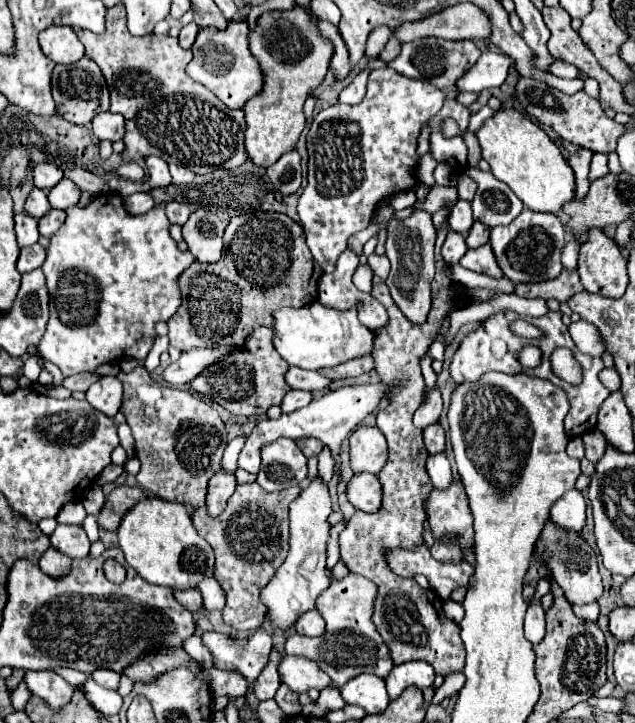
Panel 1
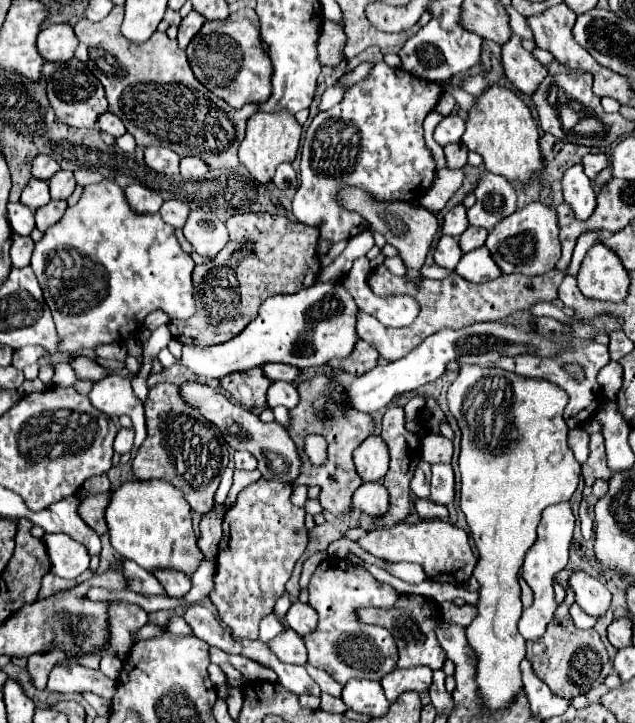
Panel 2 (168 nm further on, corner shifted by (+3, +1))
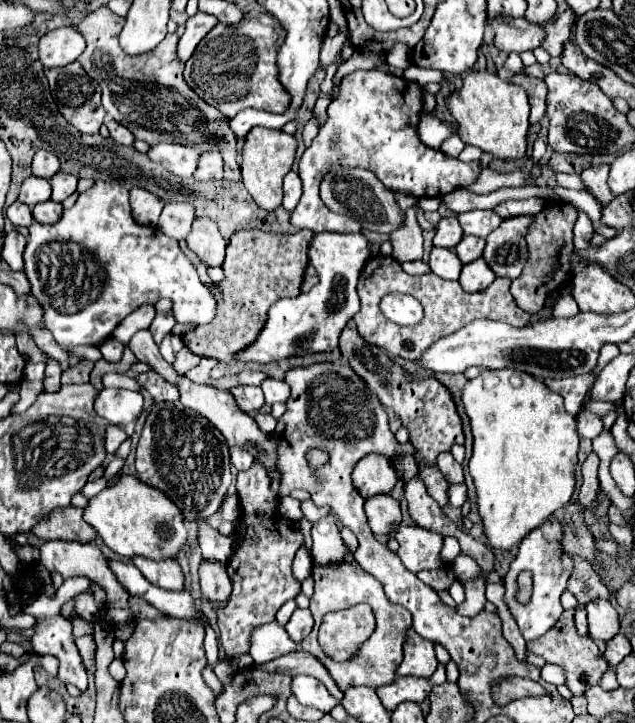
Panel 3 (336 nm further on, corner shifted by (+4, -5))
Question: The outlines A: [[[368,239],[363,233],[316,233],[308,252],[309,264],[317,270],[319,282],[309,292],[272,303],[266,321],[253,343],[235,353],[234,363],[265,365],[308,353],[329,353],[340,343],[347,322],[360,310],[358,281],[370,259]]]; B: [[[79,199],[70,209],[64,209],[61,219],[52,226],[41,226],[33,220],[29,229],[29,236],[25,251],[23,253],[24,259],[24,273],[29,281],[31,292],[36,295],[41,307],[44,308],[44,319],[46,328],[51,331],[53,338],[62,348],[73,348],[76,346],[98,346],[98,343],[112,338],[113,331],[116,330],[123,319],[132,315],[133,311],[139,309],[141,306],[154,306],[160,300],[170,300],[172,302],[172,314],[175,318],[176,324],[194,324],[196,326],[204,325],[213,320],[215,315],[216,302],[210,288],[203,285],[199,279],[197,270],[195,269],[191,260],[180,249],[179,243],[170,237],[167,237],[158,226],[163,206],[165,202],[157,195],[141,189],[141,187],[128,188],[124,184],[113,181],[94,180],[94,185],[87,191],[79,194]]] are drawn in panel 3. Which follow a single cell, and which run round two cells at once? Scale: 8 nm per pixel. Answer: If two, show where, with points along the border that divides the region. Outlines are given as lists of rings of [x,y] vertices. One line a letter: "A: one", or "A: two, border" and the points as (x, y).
A: one
B: two, border (130, 188), (129, 205), (132, 218), (140, 224), (157, 226)

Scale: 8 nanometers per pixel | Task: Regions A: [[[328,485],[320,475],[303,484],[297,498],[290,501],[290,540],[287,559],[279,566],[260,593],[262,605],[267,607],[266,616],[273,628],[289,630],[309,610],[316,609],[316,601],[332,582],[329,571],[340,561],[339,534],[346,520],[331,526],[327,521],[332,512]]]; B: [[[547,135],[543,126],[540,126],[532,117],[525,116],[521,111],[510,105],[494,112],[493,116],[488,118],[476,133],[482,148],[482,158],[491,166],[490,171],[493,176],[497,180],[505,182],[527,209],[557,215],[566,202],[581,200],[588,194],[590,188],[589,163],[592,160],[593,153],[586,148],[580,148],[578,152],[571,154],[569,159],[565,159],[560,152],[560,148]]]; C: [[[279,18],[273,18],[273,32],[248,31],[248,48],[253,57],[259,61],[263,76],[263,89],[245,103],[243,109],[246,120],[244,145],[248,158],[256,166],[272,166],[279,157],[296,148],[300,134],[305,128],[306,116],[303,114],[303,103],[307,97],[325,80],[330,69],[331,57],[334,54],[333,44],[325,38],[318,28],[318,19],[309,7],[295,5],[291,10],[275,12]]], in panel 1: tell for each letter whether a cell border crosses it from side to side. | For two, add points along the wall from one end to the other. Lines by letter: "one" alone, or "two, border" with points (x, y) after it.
A: two, border (332, 526), (328, 530), (329, 537), (326, 541), (326, 566), (329, 570)
B: two, border (568, 159), (568, 165), (573, 172), (575, 199)
C: one

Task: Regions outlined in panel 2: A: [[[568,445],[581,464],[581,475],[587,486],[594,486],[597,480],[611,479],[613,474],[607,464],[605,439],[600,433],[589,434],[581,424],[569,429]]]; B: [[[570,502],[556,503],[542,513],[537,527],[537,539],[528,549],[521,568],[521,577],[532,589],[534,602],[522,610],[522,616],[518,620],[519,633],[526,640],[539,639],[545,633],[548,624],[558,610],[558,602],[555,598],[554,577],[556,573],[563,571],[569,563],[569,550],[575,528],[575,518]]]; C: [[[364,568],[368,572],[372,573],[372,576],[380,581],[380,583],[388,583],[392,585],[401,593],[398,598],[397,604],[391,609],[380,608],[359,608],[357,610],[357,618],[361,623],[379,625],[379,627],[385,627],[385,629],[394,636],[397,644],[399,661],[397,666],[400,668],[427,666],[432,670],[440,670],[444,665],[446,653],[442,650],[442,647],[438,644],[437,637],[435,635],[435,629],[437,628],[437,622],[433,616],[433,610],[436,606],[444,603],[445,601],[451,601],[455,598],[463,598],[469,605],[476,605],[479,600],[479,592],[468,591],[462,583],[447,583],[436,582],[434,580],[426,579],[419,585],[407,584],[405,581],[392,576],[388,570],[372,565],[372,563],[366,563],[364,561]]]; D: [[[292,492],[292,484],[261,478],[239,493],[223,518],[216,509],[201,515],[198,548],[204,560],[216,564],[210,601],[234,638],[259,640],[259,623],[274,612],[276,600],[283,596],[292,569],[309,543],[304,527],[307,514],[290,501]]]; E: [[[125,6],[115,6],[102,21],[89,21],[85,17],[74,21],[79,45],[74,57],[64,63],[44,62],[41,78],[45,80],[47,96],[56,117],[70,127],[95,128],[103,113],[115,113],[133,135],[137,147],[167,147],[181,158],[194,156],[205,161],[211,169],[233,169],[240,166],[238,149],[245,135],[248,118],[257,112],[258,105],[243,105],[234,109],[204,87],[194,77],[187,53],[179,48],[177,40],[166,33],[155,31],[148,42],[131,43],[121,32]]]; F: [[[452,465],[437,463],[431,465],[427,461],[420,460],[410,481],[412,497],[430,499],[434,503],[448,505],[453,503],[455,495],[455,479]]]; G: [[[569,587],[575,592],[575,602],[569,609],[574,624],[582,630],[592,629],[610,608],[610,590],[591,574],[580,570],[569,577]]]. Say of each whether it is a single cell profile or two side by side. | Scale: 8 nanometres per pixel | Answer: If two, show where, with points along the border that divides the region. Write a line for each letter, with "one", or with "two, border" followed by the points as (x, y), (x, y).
A: two, border (589, 434), (588, 454), (582, 464)
B: one
C: two, border (401, 594), (418, 593), (427, 596), (436, 605)
D: two, border (223, 518), (222, 536), (218, 543), (216, 563)
E: two, border (74, 57), (87, 67), (103, 87), (105, 99), (108, 103), (108, 111)
F: two, border (431, 465), (430, 482), (429, 498)
G: two, border (574, 602), (586, 613), (597, 619)

